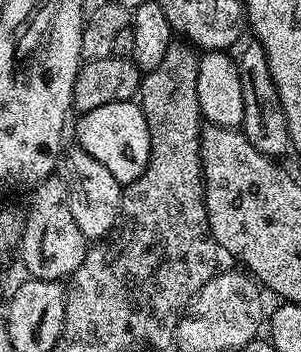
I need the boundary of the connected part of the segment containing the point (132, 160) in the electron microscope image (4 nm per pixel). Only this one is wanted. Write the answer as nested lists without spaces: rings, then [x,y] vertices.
[[[138,101],[105,104],[101,108],[86,111],[80,118],[83,119],[75,126],[78,149],[89,152],[89,156],[93,156],[97,164],[105,164],[105,168],[109,168],[109,172],[113,172],[113,176],[121,184],[141,177],[149,160],[151,137],[145,124],[143,107]]]

